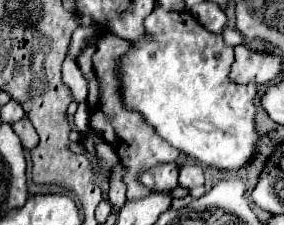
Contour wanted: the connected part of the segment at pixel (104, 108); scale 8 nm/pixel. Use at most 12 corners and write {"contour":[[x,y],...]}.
{"contour":[[97,34],[77,56],[89,126],[119,154],[127,198],[135,176],[179,152],[121,102],[115,68],[129,42]]}

